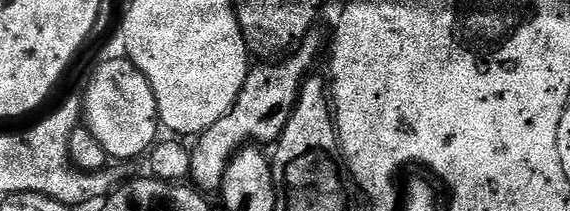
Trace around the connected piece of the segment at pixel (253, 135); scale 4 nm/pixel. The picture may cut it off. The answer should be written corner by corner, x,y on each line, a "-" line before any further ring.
314,36
303,37
297,48
277,63
255,64
250,74
246,76
246,82
236,103
226,112
224,119
208,127
208,131
204,131
197,138
198,146
193,146
192,149
192,171
189,180
203,194
217,194
221,190
222,176
226,173
230,158
235,153
255,143
262,143
258,141
277,142
282,136
294,105
298,101
298,92
302,89
302,83
313,70
310,68
313,67
314,60
322,49
321,39

